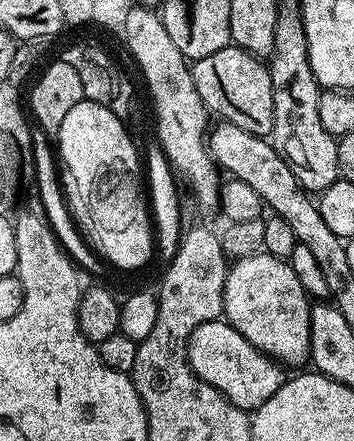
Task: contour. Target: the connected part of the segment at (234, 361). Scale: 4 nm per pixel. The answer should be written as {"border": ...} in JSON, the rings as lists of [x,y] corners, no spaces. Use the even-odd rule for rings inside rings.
{"border":[[[225,319],[205,321],[192,331],[188,341],[188,363],[204,383],[216,387],[216,391],[224,394],[233,405],[247,411],[268,403],[268,399],[280,391],[284,380],[283,366],[275,358],[252,347],[252,343],[248,343],[248,339],[244,339],[244,335]]]}

